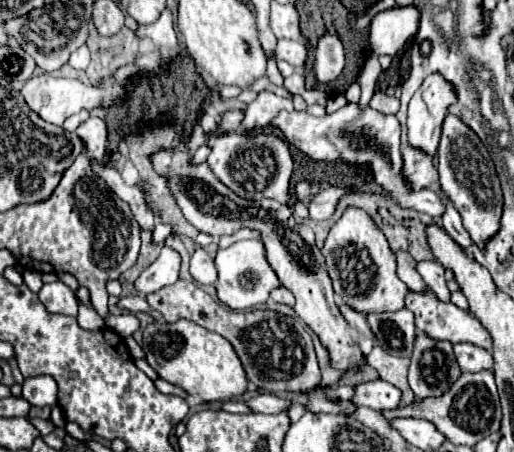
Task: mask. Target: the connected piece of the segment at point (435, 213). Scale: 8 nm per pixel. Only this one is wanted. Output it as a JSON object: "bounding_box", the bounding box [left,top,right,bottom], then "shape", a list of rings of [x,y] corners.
{"bounding_box":[274,104,444,218],"shape":[[[346,104],[334,114],[326,114],[324,118],[310,116],[308,112],[286,112],[280,110],[274,118],[276,128],[280,128],[290,144],[294,144],[300,152],[308,154],[312,160],[326,162],[350,162],[350,164],[372,164],[372,174],[382,188],[396,200],[402,208],[414,208],[432,218],[440,218],[444,214],[442,198],[432,190],[410,192],[406,188],[406,180],[402,180],[402,154],[400,154],[400,124],[396,116],[382,116],[372,108],[358,110],[358,104]]]}

